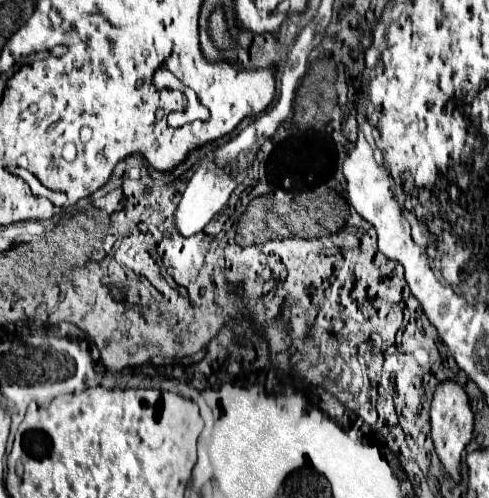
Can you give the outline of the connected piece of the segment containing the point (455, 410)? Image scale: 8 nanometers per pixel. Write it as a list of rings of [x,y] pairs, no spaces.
[[[443,382],[437,386],[431,402],[431,430],[433,430],[433,442],[435,450],[445,466],[445,470],[451,474],[451,478],[459,478],[459,464],[461,464],[461,454],[467,442],[471,440],[473,432],[473,412],[469,406],[469,398],[463,392],[463,388],[455,382]]]

